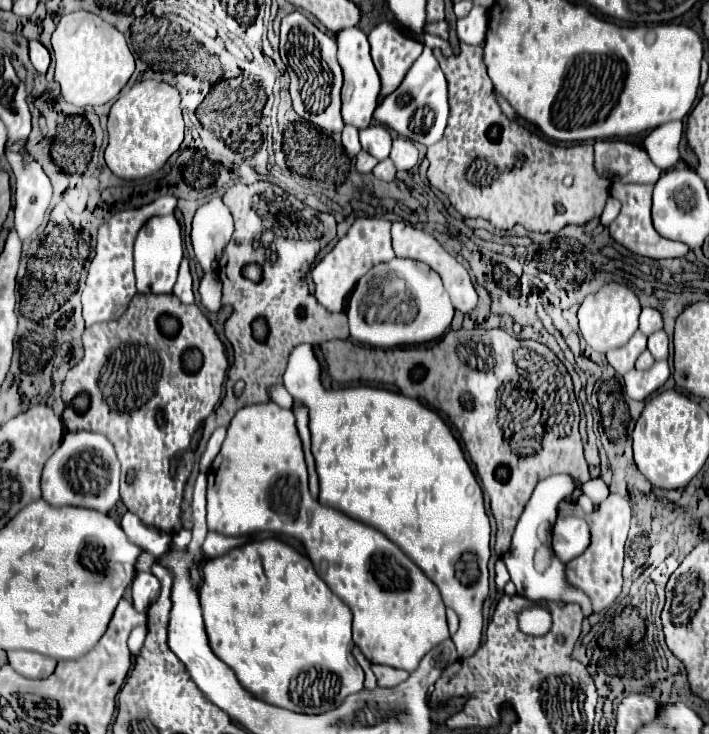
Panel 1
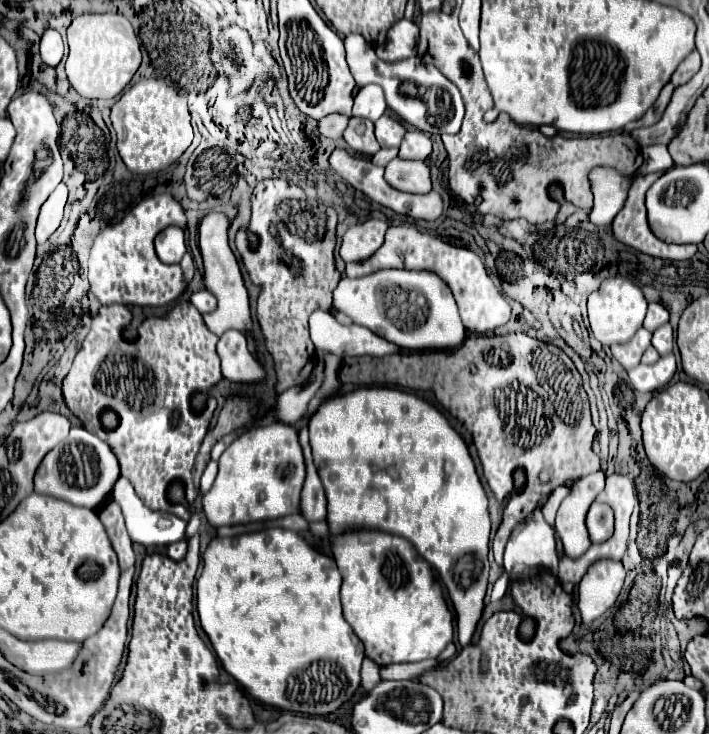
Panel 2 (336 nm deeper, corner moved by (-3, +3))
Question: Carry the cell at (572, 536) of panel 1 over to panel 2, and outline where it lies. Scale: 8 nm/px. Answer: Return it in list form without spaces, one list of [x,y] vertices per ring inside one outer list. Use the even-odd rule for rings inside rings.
[[[593,503],[587,513],[587,531],[593,543],[603,543],[613,533],[613,511],[609,505]]]

